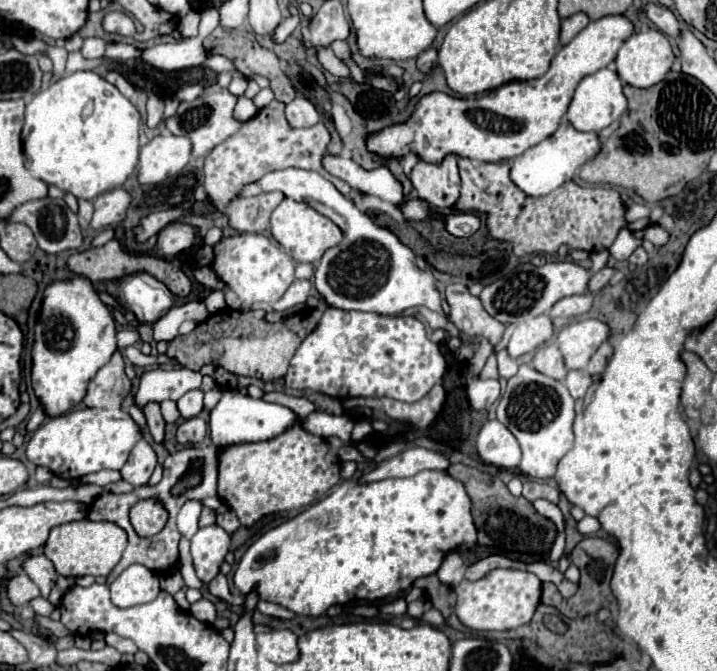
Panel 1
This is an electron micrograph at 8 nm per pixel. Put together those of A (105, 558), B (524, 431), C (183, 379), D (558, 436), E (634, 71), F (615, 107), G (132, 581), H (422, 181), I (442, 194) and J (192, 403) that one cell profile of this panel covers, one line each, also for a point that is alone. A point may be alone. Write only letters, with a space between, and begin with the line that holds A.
A
B D
C
E
F
G
H I
J

